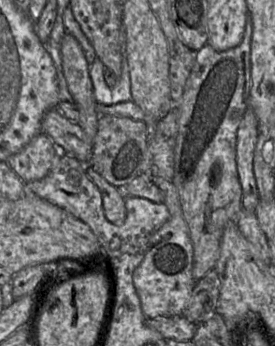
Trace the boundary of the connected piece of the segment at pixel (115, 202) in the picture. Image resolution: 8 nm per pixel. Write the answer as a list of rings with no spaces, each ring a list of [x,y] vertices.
[[[90,166],[86,172],[91,181],[100,189],[103,195],[104,213],[110,222],[120,226],[126,217],[125,198],[126,194],[108,183],[98,172]]]

